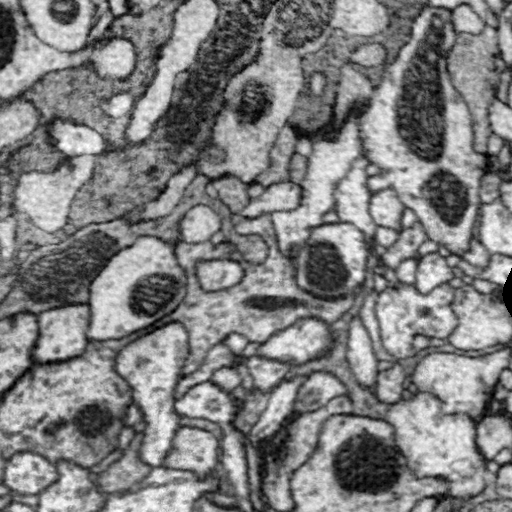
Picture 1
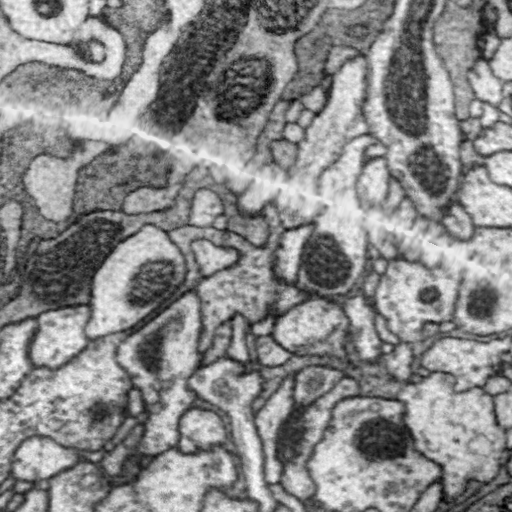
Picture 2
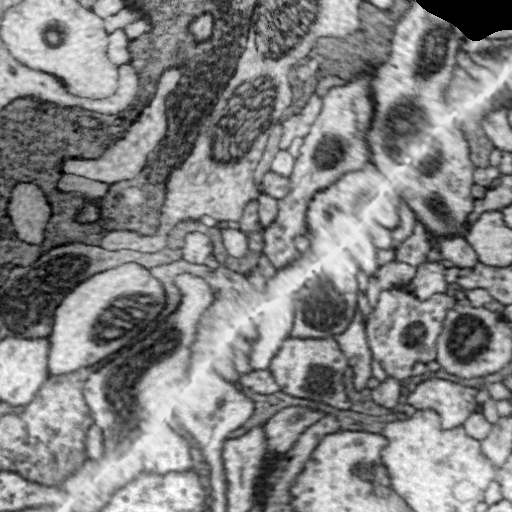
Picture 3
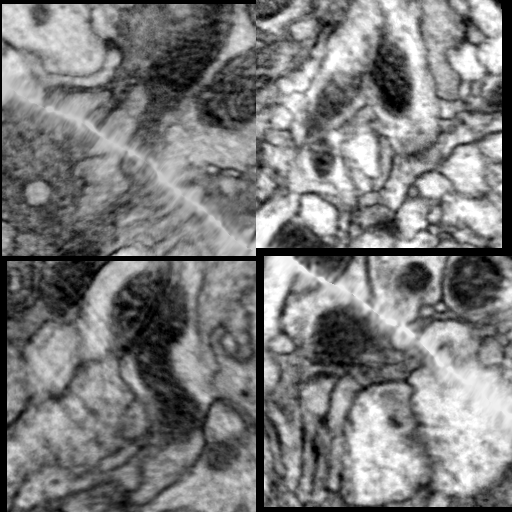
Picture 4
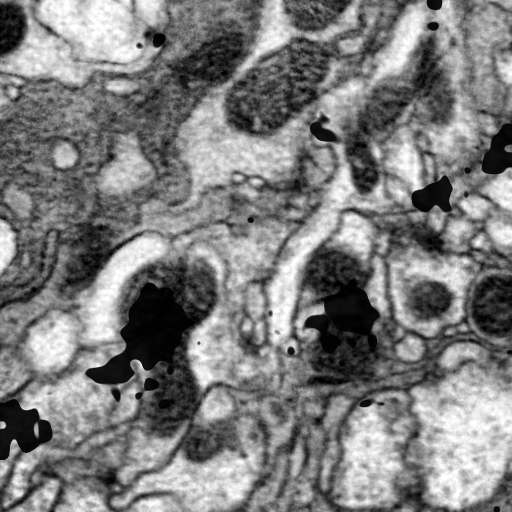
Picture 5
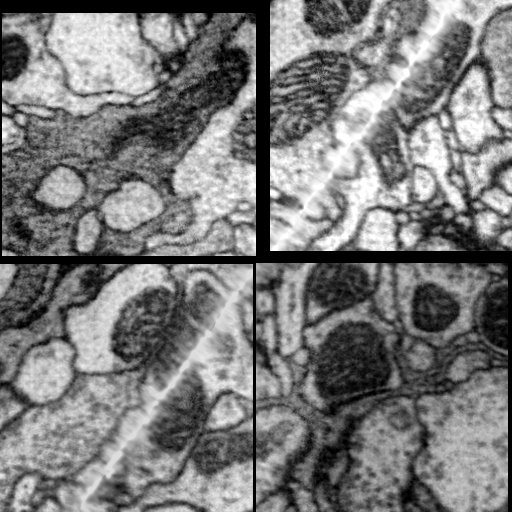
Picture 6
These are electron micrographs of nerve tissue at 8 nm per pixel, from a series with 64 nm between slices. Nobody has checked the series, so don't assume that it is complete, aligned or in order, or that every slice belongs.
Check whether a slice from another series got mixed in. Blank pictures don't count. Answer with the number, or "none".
none

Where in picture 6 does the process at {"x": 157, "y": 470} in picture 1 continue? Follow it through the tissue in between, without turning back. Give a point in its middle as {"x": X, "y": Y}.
{"x": 260, "y": 450}

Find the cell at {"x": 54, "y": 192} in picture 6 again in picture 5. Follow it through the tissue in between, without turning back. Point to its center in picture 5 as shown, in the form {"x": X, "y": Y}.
{"x": 65, "y": 154}

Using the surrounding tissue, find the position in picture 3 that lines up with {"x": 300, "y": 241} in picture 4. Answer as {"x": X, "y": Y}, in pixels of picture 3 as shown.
{"x": 321, "y": 298}

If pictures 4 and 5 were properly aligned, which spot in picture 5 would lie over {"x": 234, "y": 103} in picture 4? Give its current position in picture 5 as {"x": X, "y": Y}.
{"x": 266, "y": 103}

